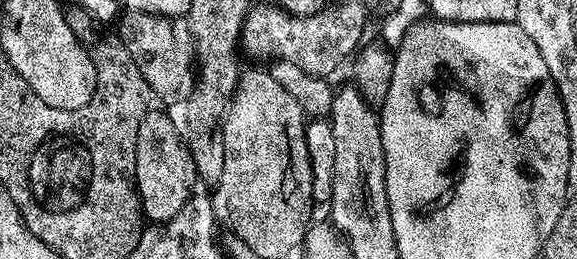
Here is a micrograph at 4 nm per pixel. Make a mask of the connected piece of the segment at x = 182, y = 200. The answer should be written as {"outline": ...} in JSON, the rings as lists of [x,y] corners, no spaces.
{"outline":[[[150,110],[146,118],[142,118],[142,126],[138,126],[138,146],[136,147],[136,190],[140,194],[142,211],[149,221],[167,222],[186,206],[186,202],[194,195],[192,187],[198,184],[196,167],[188,153],[188,145],[184,142],[181,129],[176,128],[168,121],[168,116],[164,112]]]}

